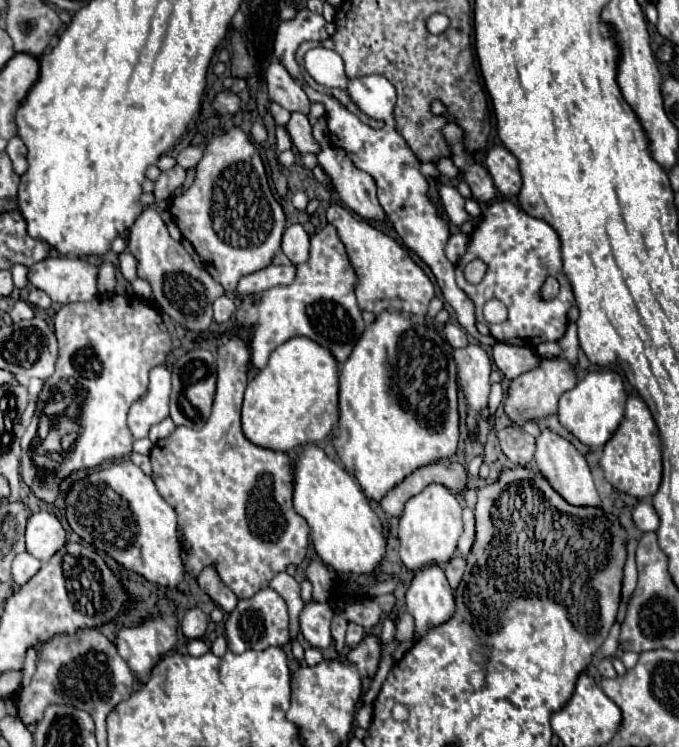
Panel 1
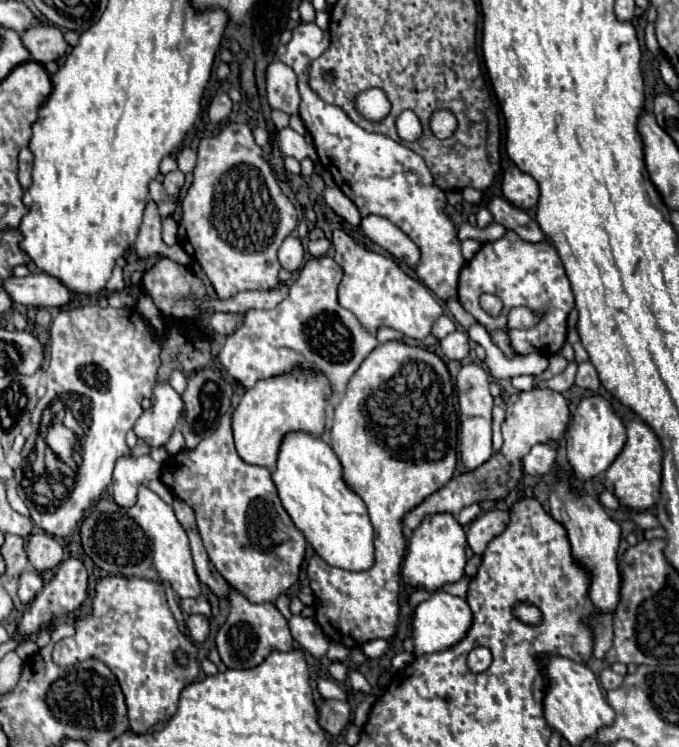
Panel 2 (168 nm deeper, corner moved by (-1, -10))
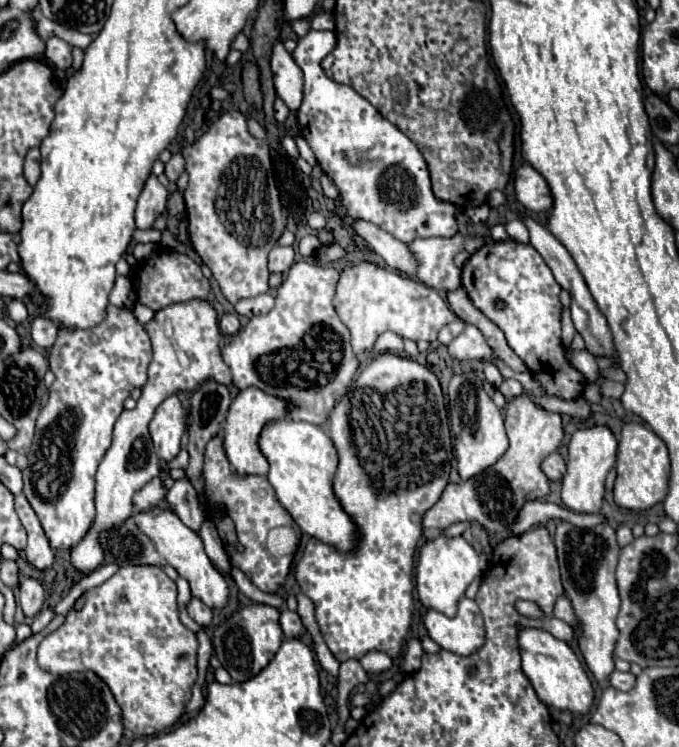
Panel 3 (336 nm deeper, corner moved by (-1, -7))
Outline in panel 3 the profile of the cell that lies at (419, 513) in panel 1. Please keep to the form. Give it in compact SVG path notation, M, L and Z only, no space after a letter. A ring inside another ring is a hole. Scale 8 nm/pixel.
M438 536L434 542L426 542L420 548L420 560L416 566L416 586L420 602L426 608L438 610L450 618L456 616L456 606L460 598L464 596L470 582L484 574L488 570L488 556L482 552L476 552L462 536L458 538L446 538Z

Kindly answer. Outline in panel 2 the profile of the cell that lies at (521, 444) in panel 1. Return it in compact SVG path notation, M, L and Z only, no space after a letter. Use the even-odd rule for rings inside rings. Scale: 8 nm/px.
M534 445L530 449L530 453L522 457L524 473L534 475L534 477L546 475L552 469L554 459L556 459L556 451L552 447L548 447L548 445Z

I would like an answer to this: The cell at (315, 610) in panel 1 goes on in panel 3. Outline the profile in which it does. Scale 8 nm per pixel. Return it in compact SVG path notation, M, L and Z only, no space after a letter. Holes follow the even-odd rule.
M284 610L280 614L280 626L282 626L282 632L286 638L298 638L304 632L300 616L296 612L290 612L290 610Z

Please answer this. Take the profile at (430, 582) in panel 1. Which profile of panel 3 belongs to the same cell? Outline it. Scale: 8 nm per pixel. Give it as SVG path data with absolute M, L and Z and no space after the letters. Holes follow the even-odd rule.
M462 598L458 604L458 616L448 618L436 610L428 610L424 616L430 638L440 644L442 650L458 656L470 656L484 646L484 622L478 604L470 598Z

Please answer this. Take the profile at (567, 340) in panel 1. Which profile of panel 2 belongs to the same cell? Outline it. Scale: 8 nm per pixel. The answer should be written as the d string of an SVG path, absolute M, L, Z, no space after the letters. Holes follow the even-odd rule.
M584 361L584 363L578 363L578 373L576 373L576 385L582 387L582 389L590 389L590 391L598 391L600 387L600 381L598 381L598 375L594 371L594 365Z

